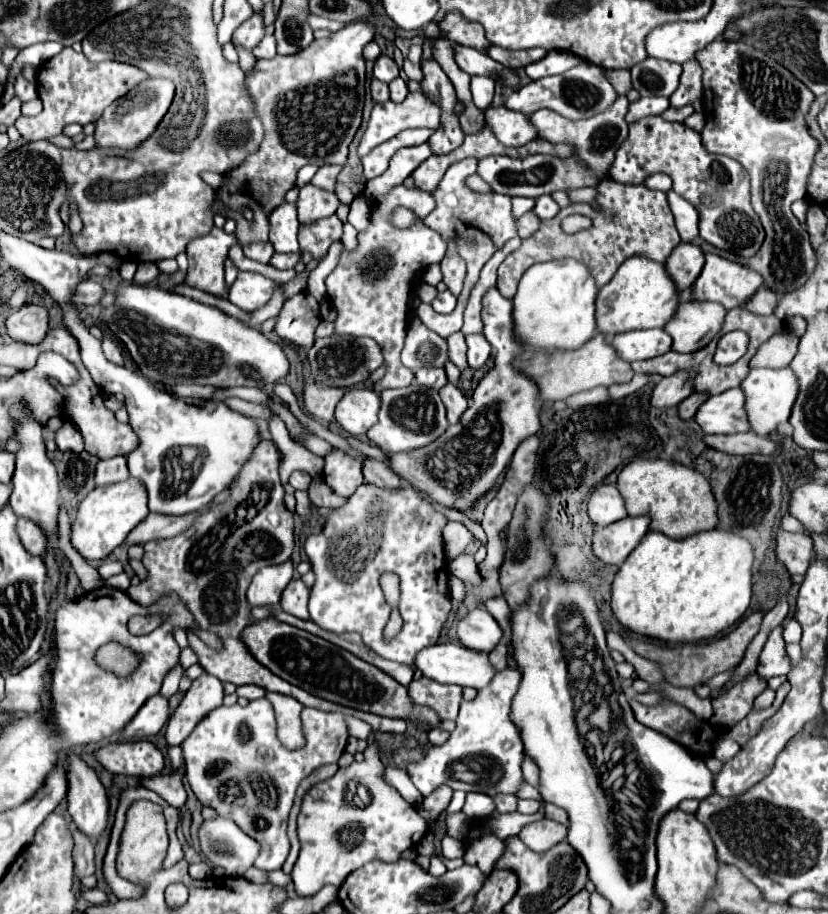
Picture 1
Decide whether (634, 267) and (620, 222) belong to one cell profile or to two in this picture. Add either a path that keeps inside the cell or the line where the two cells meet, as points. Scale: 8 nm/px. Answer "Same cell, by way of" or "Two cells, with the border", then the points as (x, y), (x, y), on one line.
Two cells, with the border (600, 289), (607, 282), (611, 281), (611, 278), (617, 273), (619, 266), (633, 256), (642, 256), (643, 258), (653, 260), (653, 262), (664, 263)

